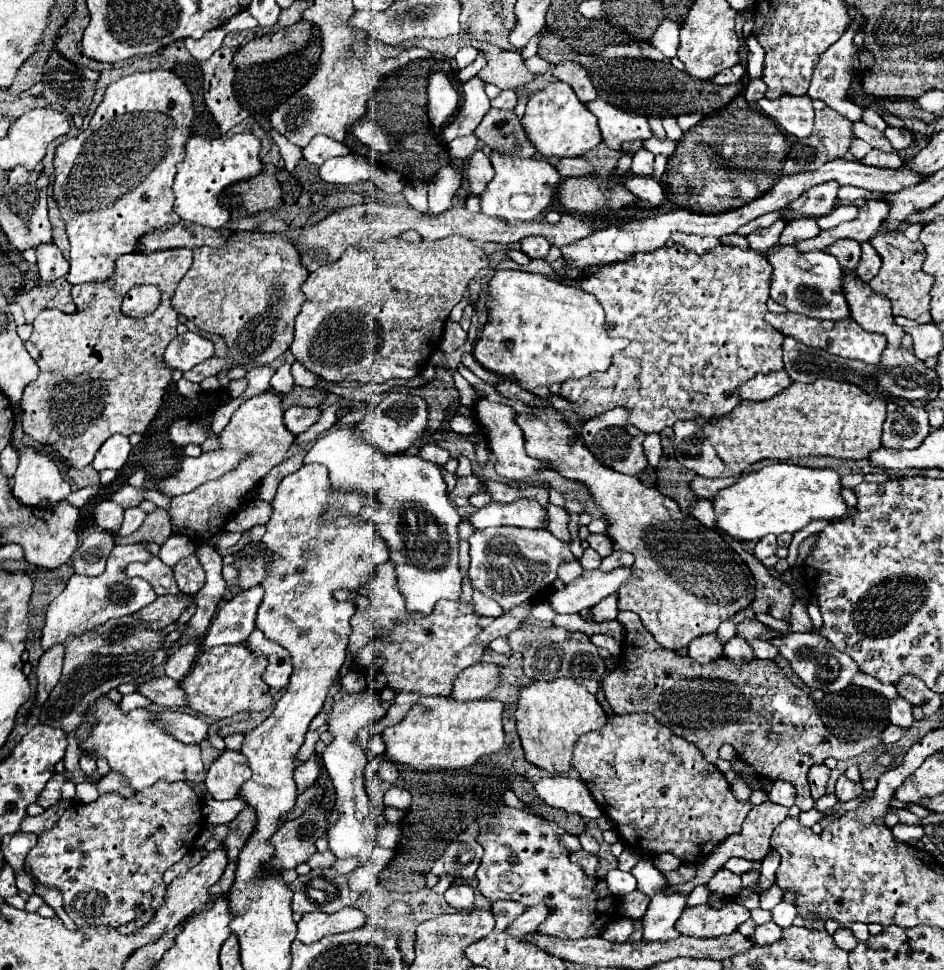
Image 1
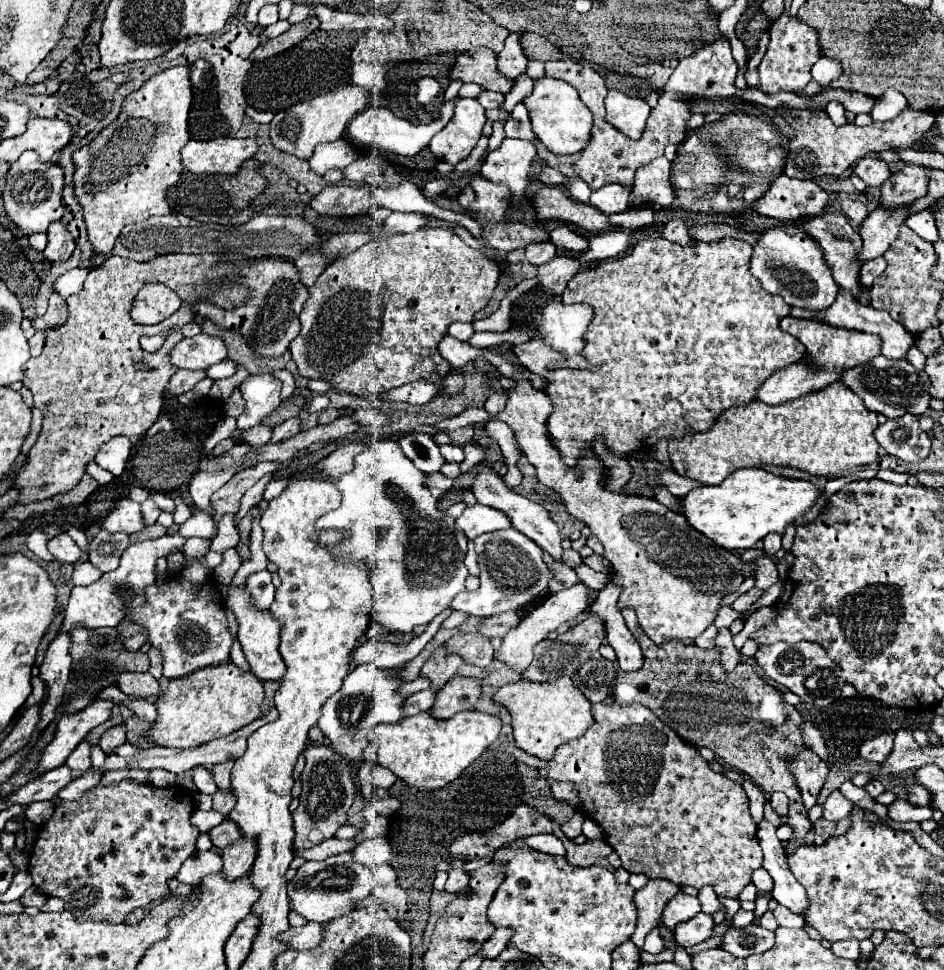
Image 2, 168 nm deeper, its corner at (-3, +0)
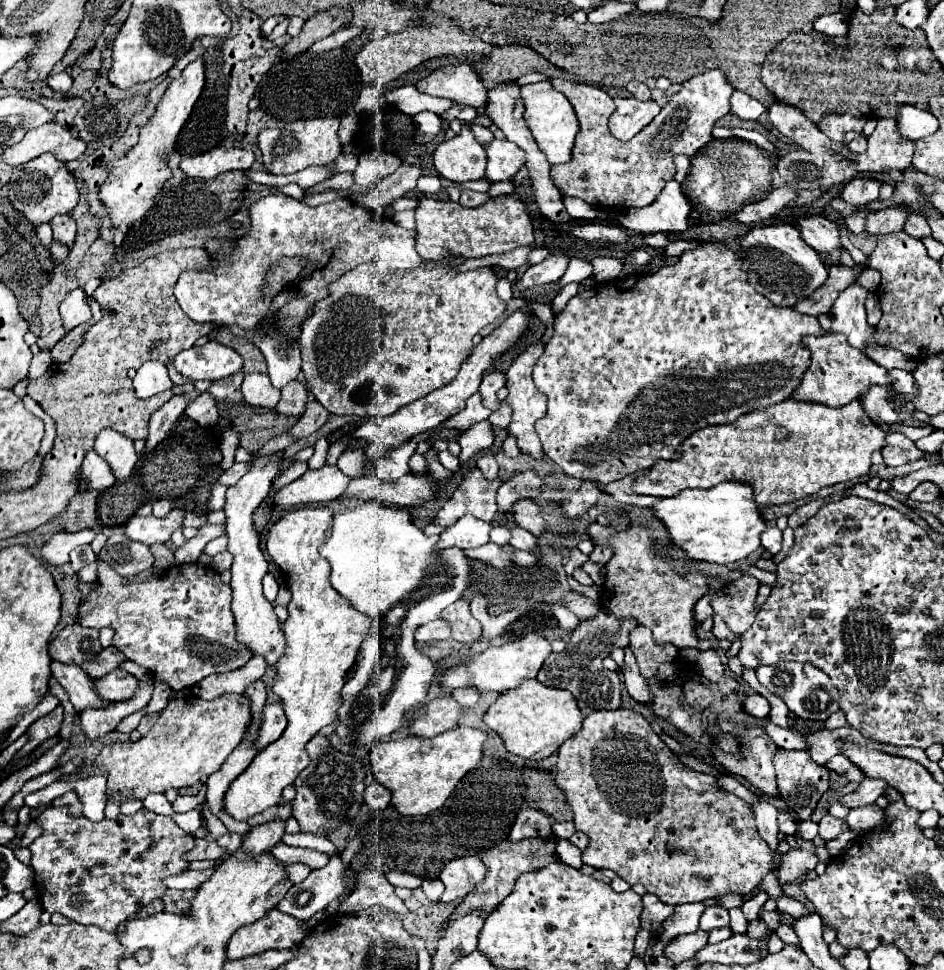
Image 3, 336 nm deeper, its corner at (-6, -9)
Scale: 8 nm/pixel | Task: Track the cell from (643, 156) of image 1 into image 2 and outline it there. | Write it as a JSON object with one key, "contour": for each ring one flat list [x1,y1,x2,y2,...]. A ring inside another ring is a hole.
{"contour":[[666,157,654,159,648,167,640,167,636,171,634,191,630,195,628,207,652,207,664,209,674,201,674,189,670,183,670,161]]}

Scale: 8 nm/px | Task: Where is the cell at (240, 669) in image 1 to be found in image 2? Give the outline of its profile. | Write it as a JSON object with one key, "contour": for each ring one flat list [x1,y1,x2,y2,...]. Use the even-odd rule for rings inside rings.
{"contour":[[234,663,204,667,192,675,170,681,168,689,156,701,156,723,144,733,144,737,148,743,162,747,192,749,250,725,262,715,262,699,264,689,254,673,244,673]]}

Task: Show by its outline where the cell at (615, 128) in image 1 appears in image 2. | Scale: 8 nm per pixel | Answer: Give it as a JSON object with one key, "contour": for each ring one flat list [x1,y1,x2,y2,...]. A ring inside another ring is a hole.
{"contour":[[610,91,606,97,606,121,632,139,640,139,650,105,640,97,630,97,620,91]]}

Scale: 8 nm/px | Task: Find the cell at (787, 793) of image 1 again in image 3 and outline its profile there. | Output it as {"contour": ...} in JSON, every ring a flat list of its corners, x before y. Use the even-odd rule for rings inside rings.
{"contour":[[779,812,779,832,783,834,795,834,795,822,789,812]]}

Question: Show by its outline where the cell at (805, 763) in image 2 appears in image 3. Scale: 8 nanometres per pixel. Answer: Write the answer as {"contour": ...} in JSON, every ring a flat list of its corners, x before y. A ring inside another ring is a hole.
{"contour":[[779,750,773,758,775,770,777,770,777,782,779,782,779,792,787,804,789,810,793,810,801,820,811,818,819,798,827,792,829,788,829,770,825,766,815,764,805,750]]}

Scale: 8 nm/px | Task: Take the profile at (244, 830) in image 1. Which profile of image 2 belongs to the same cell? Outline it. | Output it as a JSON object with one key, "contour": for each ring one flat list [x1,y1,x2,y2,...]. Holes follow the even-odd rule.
{"contour":[[224,821,224,823,216,825,216,827,212,827,212,829,208,831,208,835,210,835,214,847,224,849,226,845,234,843,234,839,238,839,242,833,238,831,238,827,236,827,232,821]]}

